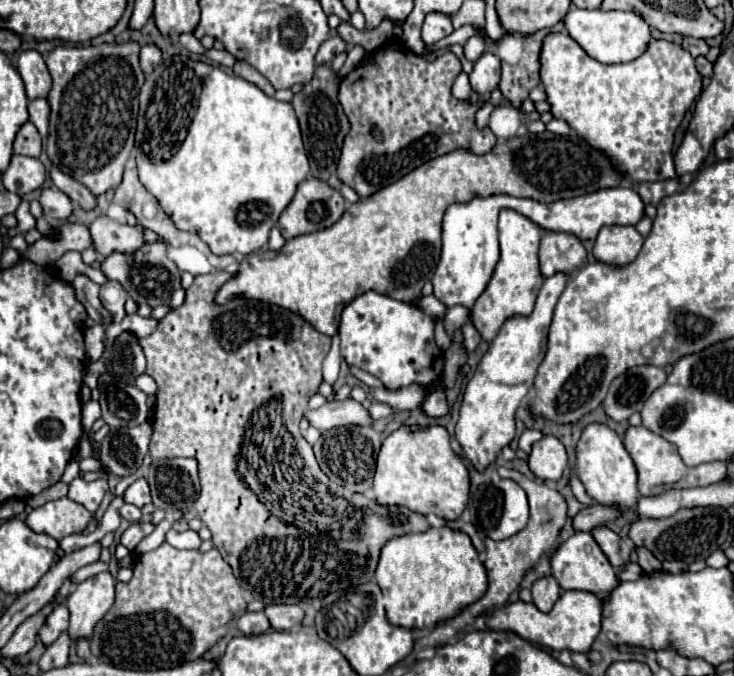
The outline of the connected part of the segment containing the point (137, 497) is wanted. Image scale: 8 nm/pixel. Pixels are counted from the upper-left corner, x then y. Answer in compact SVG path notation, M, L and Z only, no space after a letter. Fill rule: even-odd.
M141 477L141 479L137 479L135 483L131 483L131 485L127 487L127 491L123 493L123 499L125 499L125 503L131 503L131 505L135 505L135 507L143 507L143 505L151 503L151 495L149 495L149 485L147 485L147 481Z

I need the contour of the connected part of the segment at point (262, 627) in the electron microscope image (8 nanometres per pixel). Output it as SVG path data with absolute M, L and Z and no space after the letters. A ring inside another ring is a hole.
M243 613L237 621L237 627L243 635L261 635L267 633L271 629L269 619L265 617L265 613Z

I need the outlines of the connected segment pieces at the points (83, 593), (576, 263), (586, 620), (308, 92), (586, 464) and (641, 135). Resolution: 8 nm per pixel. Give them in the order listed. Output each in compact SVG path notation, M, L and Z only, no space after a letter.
M109 571L99 573L75 587L69 595L67 607L71 613L69 621L69 637L71 641L91 639L93 627L105 617L115 601L115 579Z
M545 231L539 247L539 265L543 277L553 277L557 271L571 275L587 263L583 243L569 233Z
M565 591L565 595L559 597L551 613L537 611L533 603L517 601L493 611L487 619L487 627L495 631L513 631L519 637L549 647L553 651L567 649L573 653L585 653L601 631L601 599L587 591Z
M325 65L317 67L315 77L305 85L305 89L301 93L293 95L291 105L293 105L299 125L301 125L301 135L303 135L303 145L305 145L305 151L309 157L311 175L321 181L327 181L337 171L343 137L349 131L349 121L337 101L337 79L335 79L333 71Z
M589 423L581 439L577 443L577 461L575 461L575 473L585 485L585 491L589 497L593 497L599 505L617 507L621 511L627 511L637 505L639 491L637 491L637 469L633 459L623 447L621 437L601 423Z
M547 33L541 49L541 85L547 93L547 103L551 105L551 115L555 119L567 121L567 125L589 139L593 147L601 147L609 159L617 159L631 181L667 181L675 179L673 167L673 135L685 117L685 111L701 95L703 81L695 69L695 59L683 51L679 45L669 41L653 39L649 49L629 63L605 65L597 59L591 59L575 39L563 33Z

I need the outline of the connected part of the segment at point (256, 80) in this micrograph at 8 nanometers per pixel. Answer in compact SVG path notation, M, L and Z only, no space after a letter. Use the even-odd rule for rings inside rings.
M237 61L235 67L233 67L233 71L235 71L237 77L241 77L241 79L253 83L253 85L257 85L257 87L259 87L263 93L267 93L269 97L275 97L275 89L269 85L269 81L267 81L257 69L253 69L249 63L245 63L245 61Z

